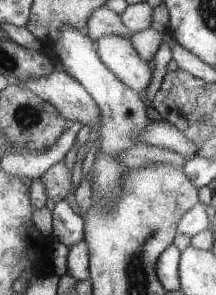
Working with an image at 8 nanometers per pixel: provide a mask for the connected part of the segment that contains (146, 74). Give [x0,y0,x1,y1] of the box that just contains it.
[96,34,154,93]

